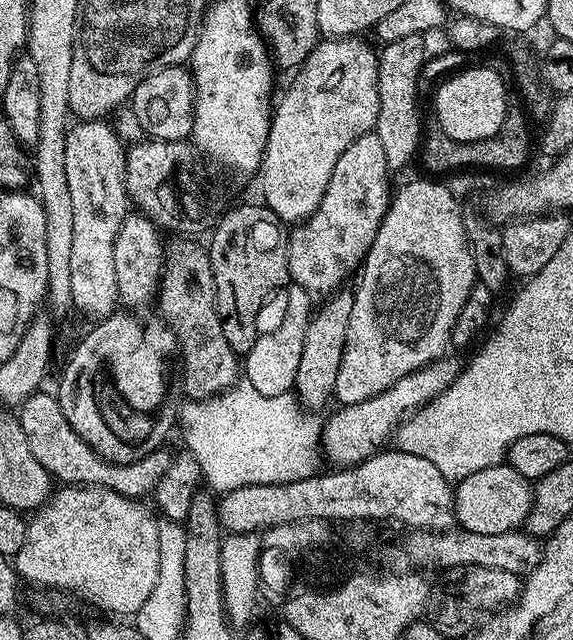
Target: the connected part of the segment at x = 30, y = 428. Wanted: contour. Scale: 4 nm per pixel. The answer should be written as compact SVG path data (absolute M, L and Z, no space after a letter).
M40 389L31 395L23 406L18 408L17 418L21 429L25 429L25 437L29 437L33 457L41 461L52 480L72 487L104 487L113 493L121 493L125 497L137 500L142 500L143 495L150 496L154 492L171 465L172 452L160 449L132 463L105 461L88 443L81 441L73 425L69 425L63 412L63 404L58 398L54 394L46 395L45 392L46 390Z

